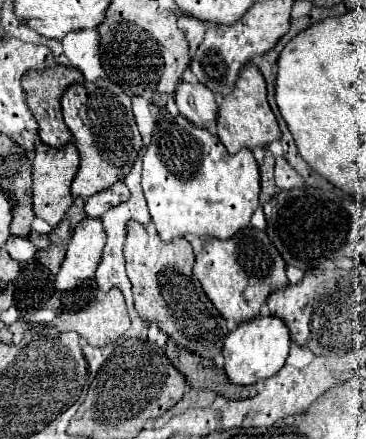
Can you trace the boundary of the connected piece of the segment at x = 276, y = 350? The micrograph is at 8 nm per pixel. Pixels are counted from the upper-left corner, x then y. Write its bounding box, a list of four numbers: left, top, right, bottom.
[223,315,291,385]

